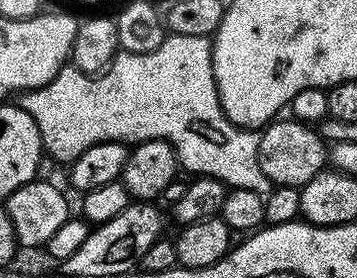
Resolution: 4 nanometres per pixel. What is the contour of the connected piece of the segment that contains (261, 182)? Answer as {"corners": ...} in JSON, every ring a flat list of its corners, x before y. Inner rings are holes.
{"corners":[[169,35,156,50,149,53,121,51,116,61,107,65,105,76,87,76,79,67,65,66,49,84,25,92,18,103,40,131,40,142,45,153,56,160,77,160,90,146,117,140,120,144,135,146,146,140,165,140,175,150,179,167,196,176,209,176,221,180,229,188,249,188,263,193,270,181,262,174,262,166,251,165,248,176,244,176,244,163,250,160,249,133,239,128,222,110,218,98,216,79,212,69,212,40,208,36]]}

